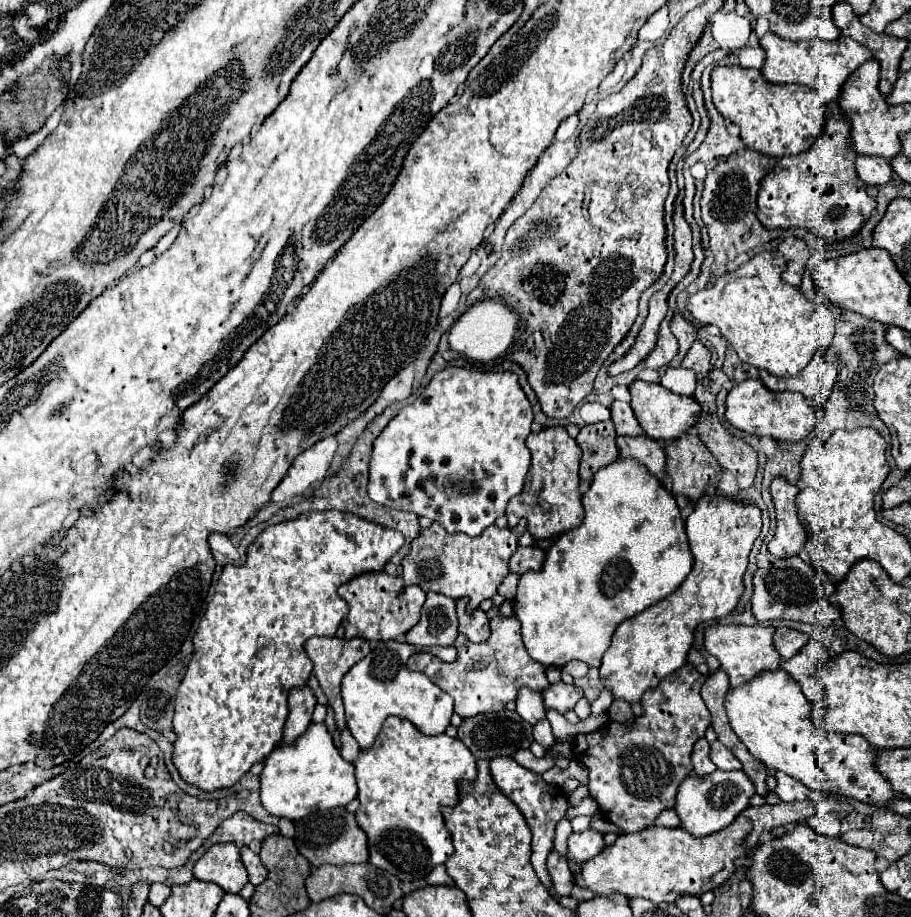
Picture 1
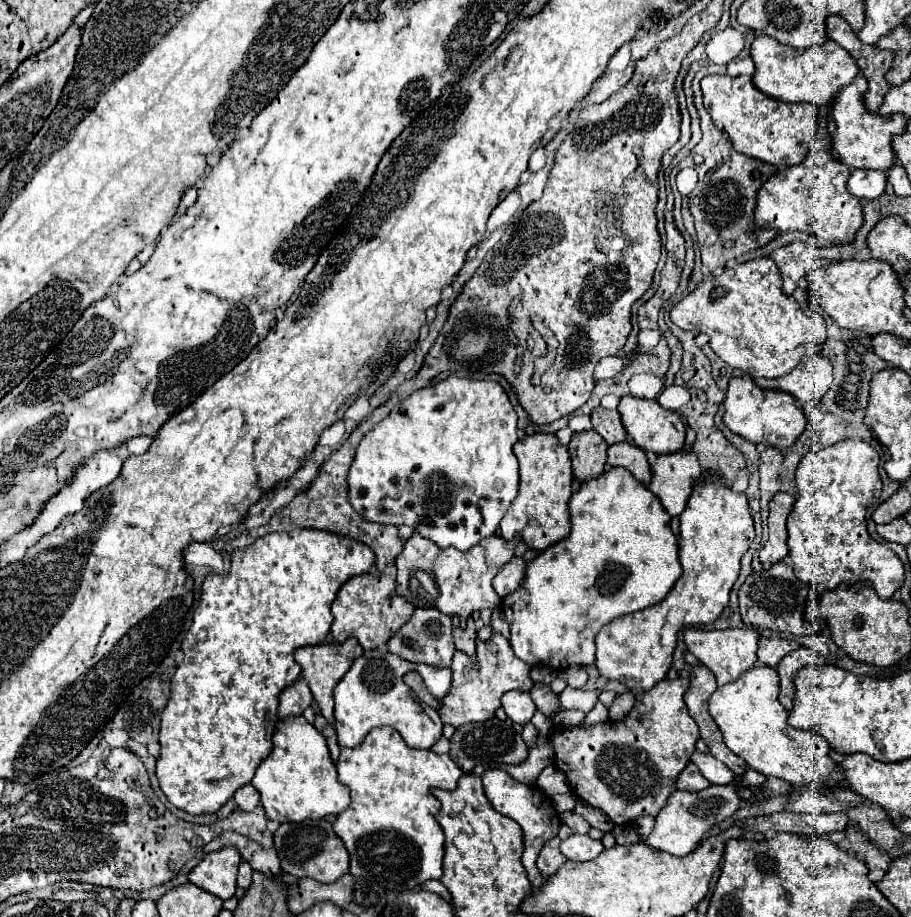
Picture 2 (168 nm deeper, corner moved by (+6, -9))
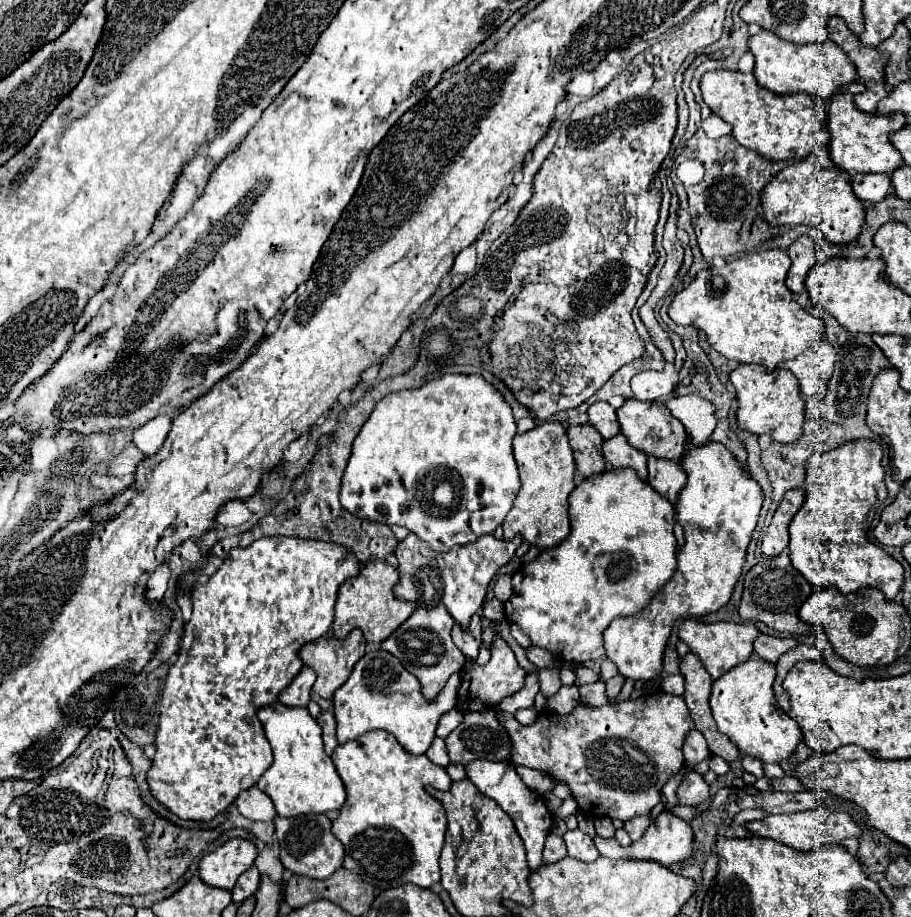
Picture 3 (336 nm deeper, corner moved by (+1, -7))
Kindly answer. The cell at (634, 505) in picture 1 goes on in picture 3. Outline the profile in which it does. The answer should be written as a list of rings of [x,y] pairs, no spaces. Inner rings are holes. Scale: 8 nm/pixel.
[[[608,469],[604,473],[600,473],[598,477],[588,477],[584,479],[572,493],[570,493],[570,525],[572,531],[570,535],[556,547],[542,551],[534,561],[530,561],[528,565],[524,565],[518,573],[514,573],[512,577],[512,587],[514,593],[510,595],[510,599],[504,603],[504,611],[508,621],[514,621],[522,633],[532,641],[532,645],[536,647],[544,647],[548,651],[552,651],[554,655],[560,655],[564,661],[592,661],[592,659],[600,659],[604,657],[604,645],[602,645],[602,631],[610,625],[612,619],[616,617],[634,617],[636,613],[640,613],[656,595],[658,591],[672,579],[678,559],[676,559],[676,539],[674,539],[674,507],[660,495],[656,493],[646,481],[642,481],[638,477],[638,473],[634,473],[634,469]]]

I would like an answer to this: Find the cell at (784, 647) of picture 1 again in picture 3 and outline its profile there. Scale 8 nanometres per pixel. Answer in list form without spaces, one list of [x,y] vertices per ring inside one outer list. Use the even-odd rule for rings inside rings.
[[[760,635],[754,641],[754,653],[770,663],[776,663],[778,657],[782,653],[786,653],[788,649],[794,649],[798,645],[796,639],[782,639],[782,637],[772,637],[772,635]]]

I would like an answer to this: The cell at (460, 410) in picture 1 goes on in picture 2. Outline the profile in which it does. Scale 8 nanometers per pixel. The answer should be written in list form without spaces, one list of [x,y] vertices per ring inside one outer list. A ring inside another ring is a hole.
[[[449,375],[433,387],[425,387],[403,399],[357,445],[349,467],[349,503],[365,519],[375,523],[409,525],[437,547],[467,551],[495,533],[507,507],[519,493],[517,457],[511,447],[517,441],[517,413],[503,387],[495,381],[477,381]]]

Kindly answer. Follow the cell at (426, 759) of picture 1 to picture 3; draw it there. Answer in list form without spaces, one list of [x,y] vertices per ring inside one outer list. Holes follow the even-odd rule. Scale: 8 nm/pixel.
[[[368,731],[358,739],[338,745],[332,753],[332,761],[348,791],[346,805],[340,809],[338,819],[332,823],[332,833],[342,841],[346,851],[344,867],[352,873],[358,873],[382,891],[406,883],[414,883],[418,887],[432,887],[434,883],[438,883],[438,859],[444,845],[446,817],[442,803],[428,795],[424,787],[432,785],[436,789],[450,789],[452,779],[448,777],[446,767],[434,765],[426,755],[408,753],[388,731]]]

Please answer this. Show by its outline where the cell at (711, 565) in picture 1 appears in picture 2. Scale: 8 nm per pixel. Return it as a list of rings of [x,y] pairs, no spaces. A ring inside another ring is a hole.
[[[699,477],[695,481],[693,493],[685,505],[685,511],[679,515],[681,521],[681,535],[679,535],[679,561],[683,567],[681,577],[669,591],[669,595],[643,611],[619,617],[611,623],[607,623],[595,637],[597,643],[597,669],[601,675],[609,679],[617,679],[623,685],[627,685],[631,691],[649,691],[659,681],[665,679],[669,667],[671,667],[671,655],[677,643],[677,633],[683,627],[691,627],[697,623],[713,623],[725,605],[729,603],[729,591],[739,575],[739,561],[743,553],[749,549],[751,541],[755,539],[755,527],[753,517],[749,513],[747,497],[745,493],[735,493],[721,483],[721,477]]]

